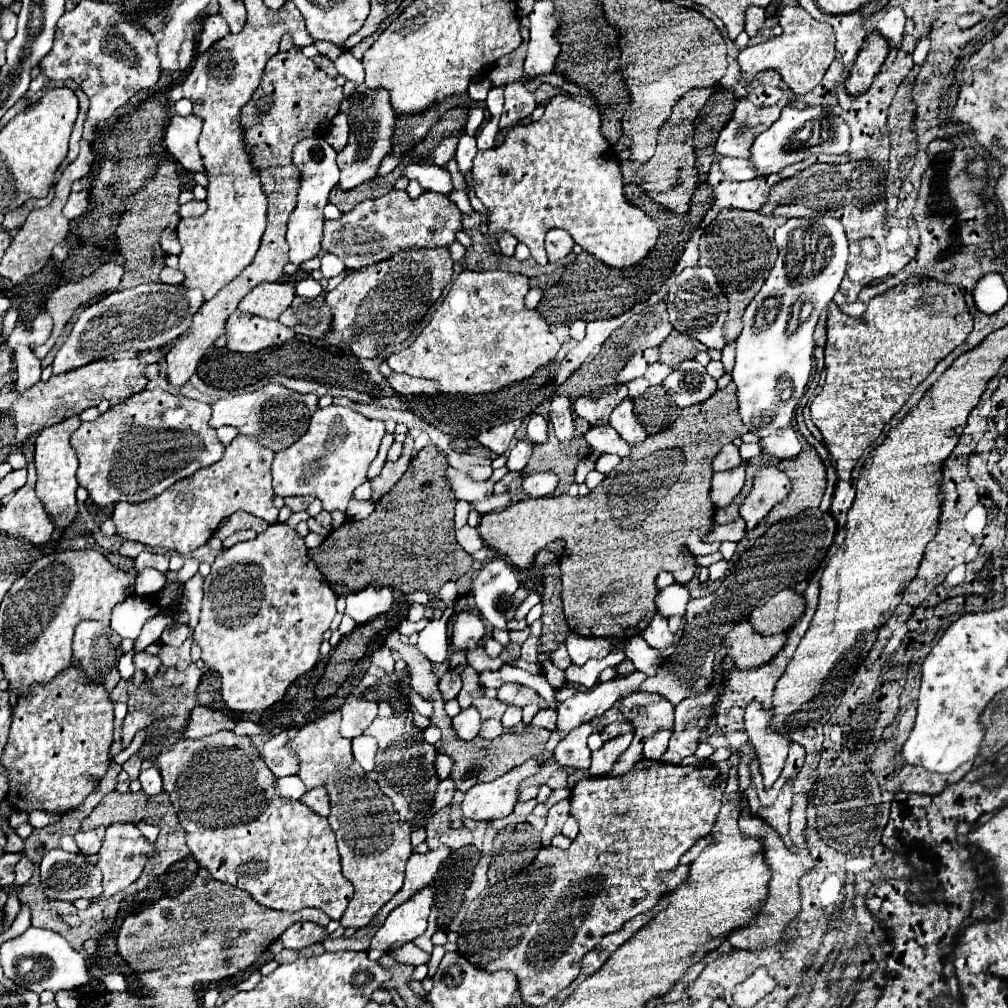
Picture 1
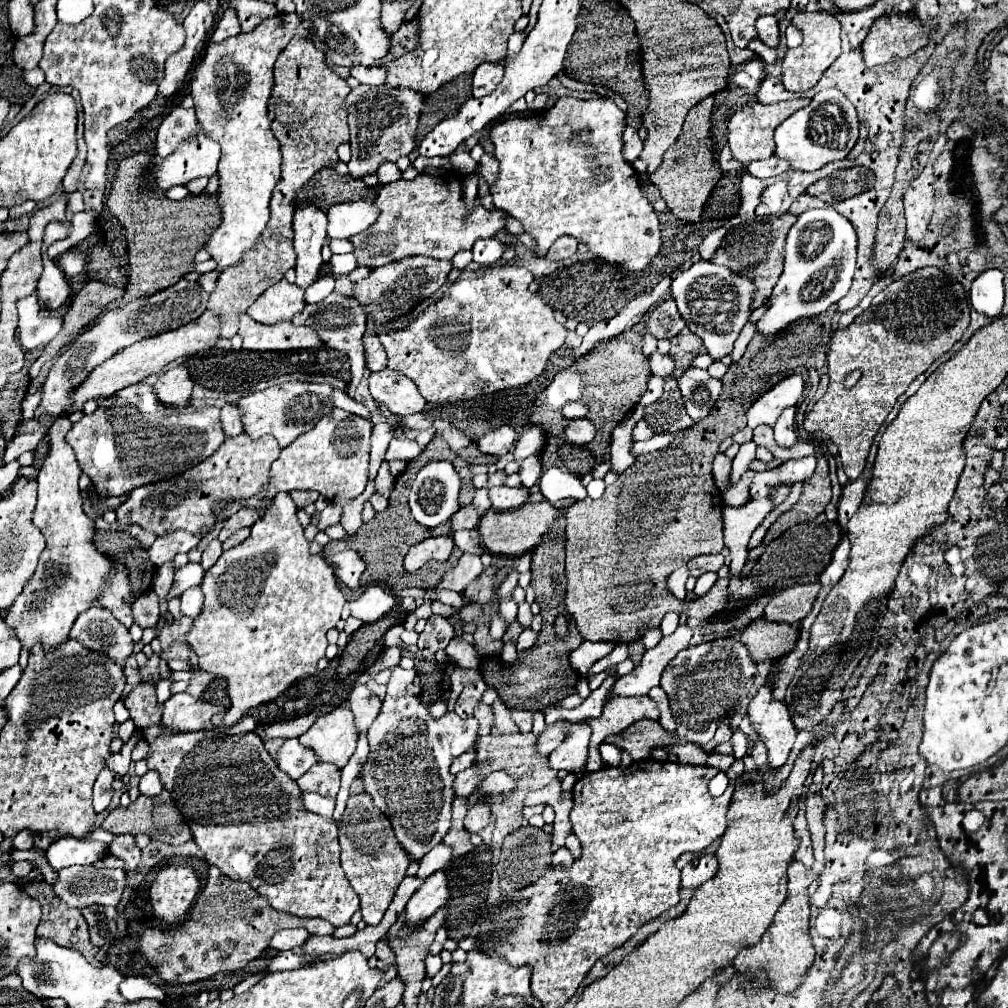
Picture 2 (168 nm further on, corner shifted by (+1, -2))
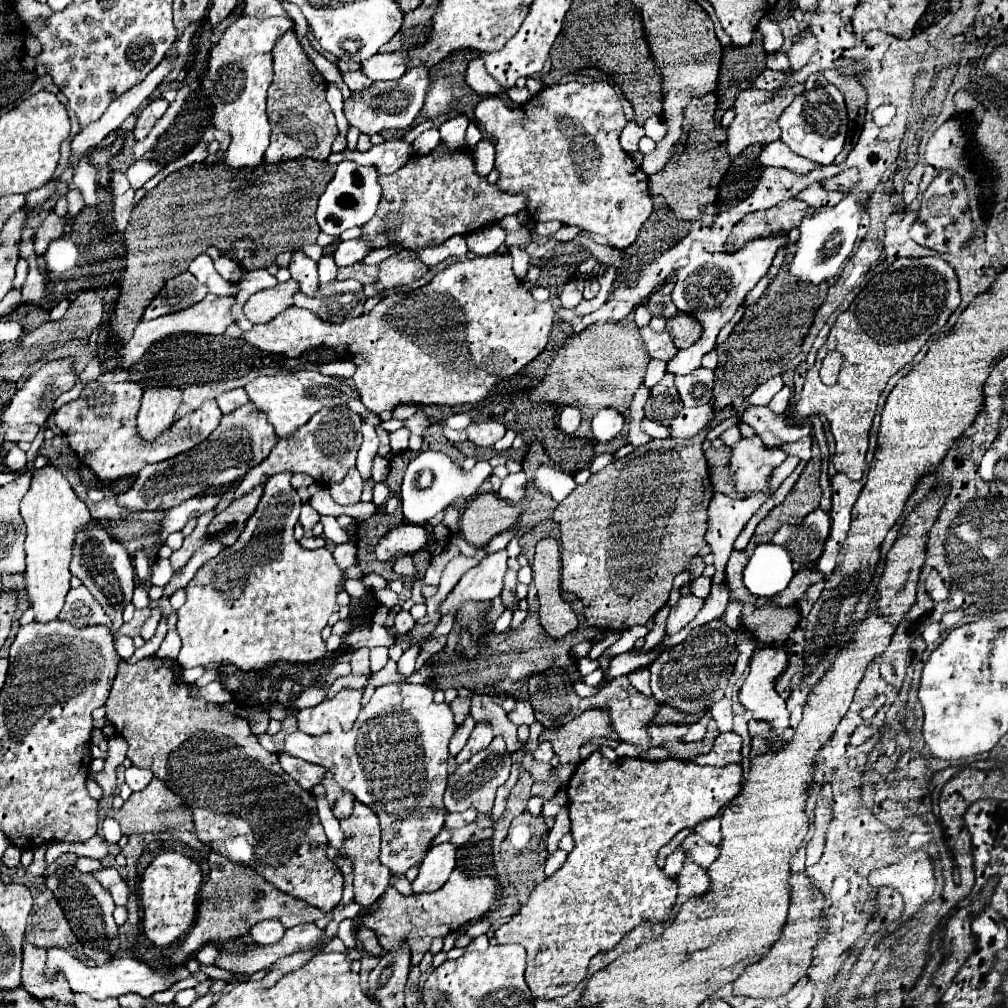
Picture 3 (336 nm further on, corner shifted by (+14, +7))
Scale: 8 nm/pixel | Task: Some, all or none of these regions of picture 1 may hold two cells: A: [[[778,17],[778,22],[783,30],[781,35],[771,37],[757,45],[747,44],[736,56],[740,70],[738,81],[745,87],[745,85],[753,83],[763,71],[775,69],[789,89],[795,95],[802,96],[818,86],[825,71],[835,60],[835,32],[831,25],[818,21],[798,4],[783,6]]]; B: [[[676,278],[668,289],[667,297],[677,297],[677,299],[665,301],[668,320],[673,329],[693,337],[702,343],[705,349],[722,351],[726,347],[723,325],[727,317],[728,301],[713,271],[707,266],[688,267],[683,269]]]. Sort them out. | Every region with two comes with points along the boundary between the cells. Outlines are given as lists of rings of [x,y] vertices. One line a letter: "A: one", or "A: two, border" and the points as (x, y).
A: one
B: one

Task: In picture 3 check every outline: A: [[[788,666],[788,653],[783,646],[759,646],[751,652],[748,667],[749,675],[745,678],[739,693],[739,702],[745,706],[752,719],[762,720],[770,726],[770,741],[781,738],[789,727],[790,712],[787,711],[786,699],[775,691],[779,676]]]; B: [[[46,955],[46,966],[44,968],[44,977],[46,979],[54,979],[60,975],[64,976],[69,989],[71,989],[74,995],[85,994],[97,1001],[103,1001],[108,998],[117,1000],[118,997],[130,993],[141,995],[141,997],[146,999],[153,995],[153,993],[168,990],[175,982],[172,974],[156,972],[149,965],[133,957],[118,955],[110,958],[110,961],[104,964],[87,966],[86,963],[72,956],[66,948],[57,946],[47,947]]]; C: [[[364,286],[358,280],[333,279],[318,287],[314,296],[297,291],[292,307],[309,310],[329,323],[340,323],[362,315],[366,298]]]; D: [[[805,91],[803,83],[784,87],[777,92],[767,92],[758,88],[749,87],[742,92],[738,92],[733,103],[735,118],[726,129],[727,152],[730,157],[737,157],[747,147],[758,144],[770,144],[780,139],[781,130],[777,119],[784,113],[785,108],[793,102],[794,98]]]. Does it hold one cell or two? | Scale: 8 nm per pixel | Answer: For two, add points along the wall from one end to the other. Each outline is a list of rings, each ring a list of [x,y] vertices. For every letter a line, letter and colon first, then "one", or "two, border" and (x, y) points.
A: one
B: one
C: one
D: one

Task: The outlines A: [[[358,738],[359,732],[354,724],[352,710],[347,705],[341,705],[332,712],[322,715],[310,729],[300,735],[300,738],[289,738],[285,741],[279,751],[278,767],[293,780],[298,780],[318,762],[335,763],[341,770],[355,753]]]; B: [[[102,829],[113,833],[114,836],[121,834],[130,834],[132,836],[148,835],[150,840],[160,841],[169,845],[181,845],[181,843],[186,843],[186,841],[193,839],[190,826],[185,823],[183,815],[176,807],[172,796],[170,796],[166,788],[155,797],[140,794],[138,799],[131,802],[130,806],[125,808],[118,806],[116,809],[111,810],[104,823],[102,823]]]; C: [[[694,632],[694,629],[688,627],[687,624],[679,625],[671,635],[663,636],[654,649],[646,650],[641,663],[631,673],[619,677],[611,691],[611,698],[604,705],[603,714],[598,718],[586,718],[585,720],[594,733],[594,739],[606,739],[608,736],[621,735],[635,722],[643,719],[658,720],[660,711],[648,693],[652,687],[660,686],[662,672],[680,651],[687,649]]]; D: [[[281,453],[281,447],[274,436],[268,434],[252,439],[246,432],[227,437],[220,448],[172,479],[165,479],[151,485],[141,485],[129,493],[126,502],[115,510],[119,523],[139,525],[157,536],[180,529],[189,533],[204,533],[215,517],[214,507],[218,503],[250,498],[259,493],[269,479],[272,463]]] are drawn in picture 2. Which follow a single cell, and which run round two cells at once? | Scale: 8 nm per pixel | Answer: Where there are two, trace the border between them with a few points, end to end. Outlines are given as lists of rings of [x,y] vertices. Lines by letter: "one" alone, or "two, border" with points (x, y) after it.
A: two, border (299, 738), (298, 740), (307, 746), (317, 756), (319, 761)
B: one
C: two, border (647, 695), (626, 696), (617, 694), (611, 696)
D: one

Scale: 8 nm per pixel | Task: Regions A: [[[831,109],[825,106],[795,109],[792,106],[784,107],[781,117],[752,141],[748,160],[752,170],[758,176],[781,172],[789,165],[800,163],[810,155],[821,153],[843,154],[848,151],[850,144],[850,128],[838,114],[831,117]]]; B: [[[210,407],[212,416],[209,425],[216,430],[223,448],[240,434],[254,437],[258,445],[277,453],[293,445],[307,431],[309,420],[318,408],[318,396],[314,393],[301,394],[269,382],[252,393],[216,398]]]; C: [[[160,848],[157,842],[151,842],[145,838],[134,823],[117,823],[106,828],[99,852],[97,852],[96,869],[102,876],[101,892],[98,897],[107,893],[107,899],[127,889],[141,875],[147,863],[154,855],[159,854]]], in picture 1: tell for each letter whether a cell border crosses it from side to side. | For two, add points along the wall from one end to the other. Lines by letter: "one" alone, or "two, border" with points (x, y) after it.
A: one
B: two, border (215, 429), (223, 425), (230, 425), (238, 433)
C: one

